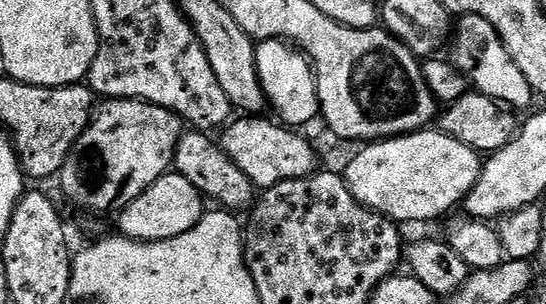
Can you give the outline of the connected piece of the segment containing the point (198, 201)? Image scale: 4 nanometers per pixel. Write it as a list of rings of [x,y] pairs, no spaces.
[[[167,173],[161,175],[136,201],[122,208],[117,216],[117,230],[127,239],[135,239],[137,243],[155,243],[156,241],[168,241],[172,237],[180,237],[180,233],[188,233],[204,214],[204,197],[191,185],[183,175]]]

